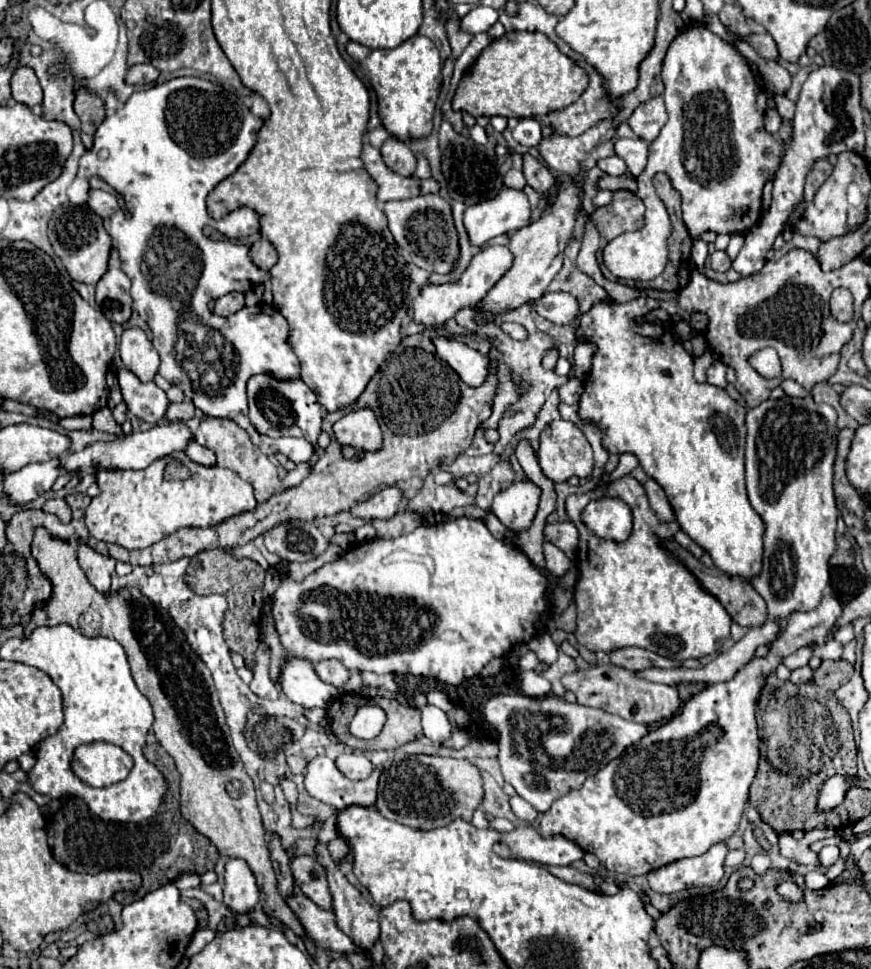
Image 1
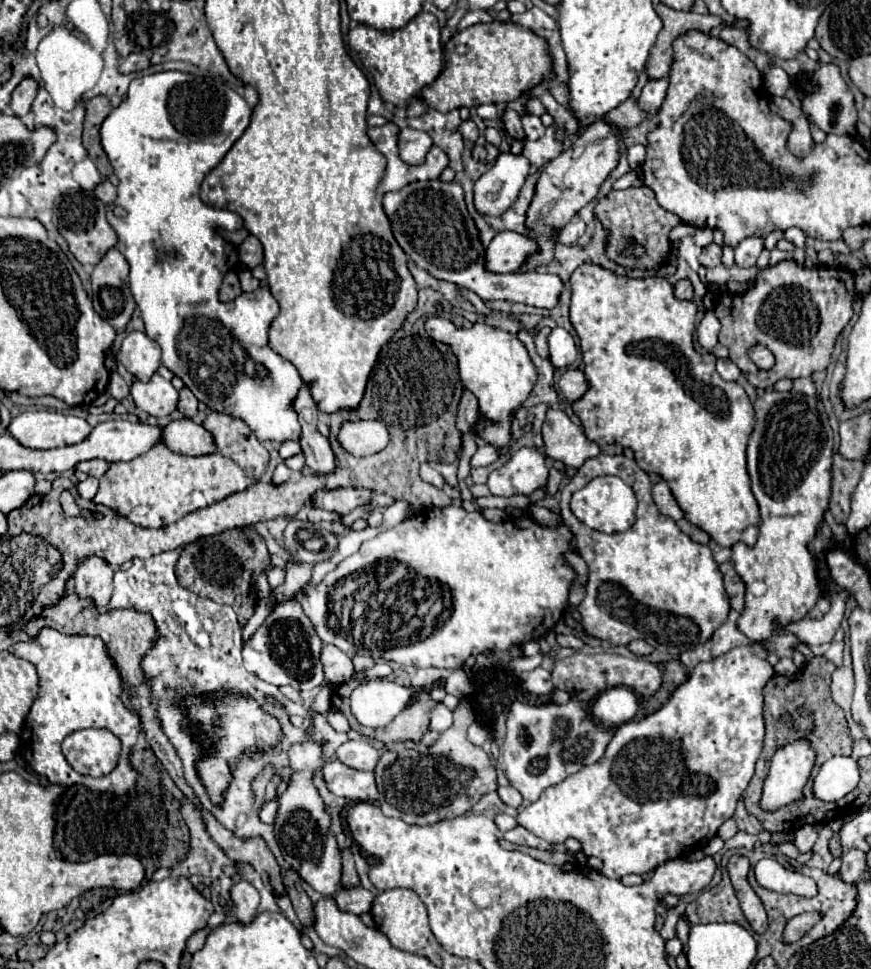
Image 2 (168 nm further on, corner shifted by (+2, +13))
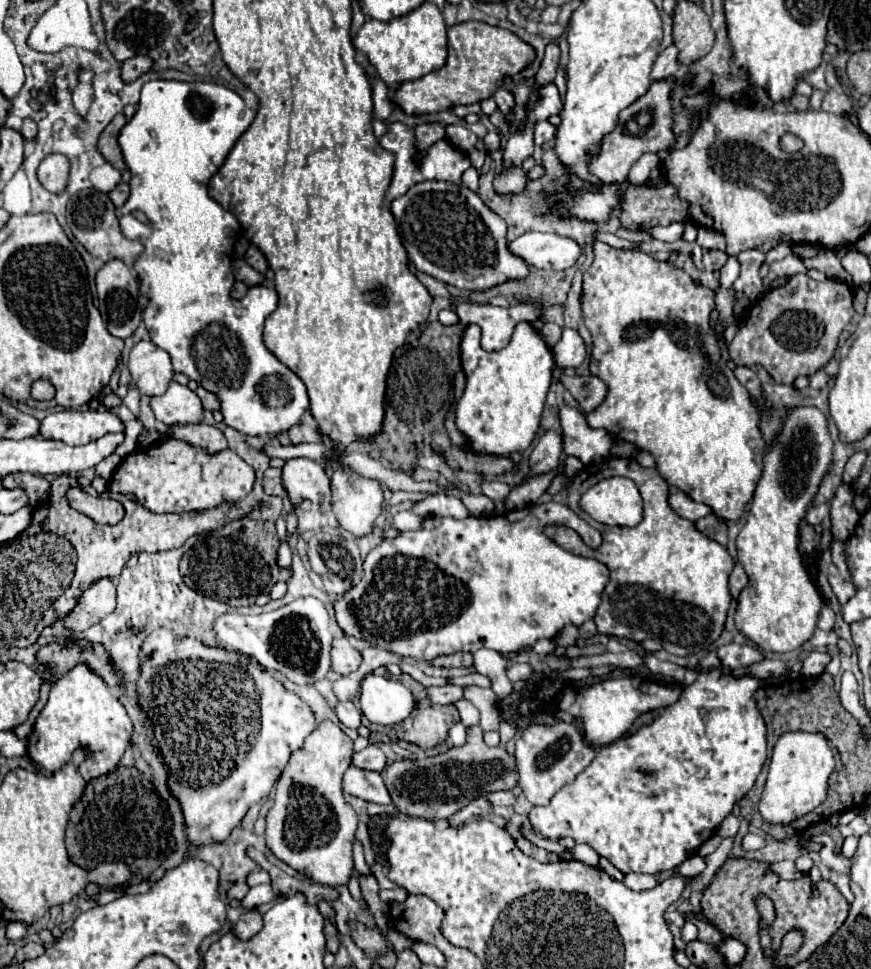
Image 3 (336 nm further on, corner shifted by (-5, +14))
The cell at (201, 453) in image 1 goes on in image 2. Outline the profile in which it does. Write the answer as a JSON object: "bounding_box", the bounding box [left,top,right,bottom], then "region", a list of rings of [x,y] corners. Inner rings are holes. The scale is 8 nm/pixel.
{"bounding_box":[161,419,217,457],"region":[[[191,419],[169,421],[167,425],[163,425],[161,443],[175,453],[191,457],[209,455],[217,451],[213,435],[203,425],[197,425]]]}

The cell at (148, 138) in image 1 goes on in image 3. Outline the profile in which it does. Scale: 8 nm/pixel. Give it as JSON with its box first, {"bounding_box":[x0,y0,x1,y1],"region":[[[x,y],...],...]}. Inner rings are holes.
{"bounding_box":[116,80,310,438],"region":[[[150,80],[150,82],[146,82],[142,86],[142,94],[140,94],[140,102],[138,102],[136,114],[126,122],[126,126],[120,130],[120,136],[118,136],[118,144],[120,144],[120,150],[124,154],[124,162],[128,164],[128,168],[132,172],[132,178],[130,178],[130,198],[126,200],[124,206],[116,208],[116,216],[120,220],[120,228],[122,228],[124,236],[130,238],[130,240],[140,240],[142,246],[144,246],[144,250],[134,260],[134,270],[138,272],[138,280],[140,280],[140,296],[148,302],[146,308],[144,308],[144,322],[146,322],[146,328],[150,332],[152,342],[156,346],[164,348],[170,354],[174,372],[186,374],[190,380],[198,382],[202,388],[206,388],[208,392],[212,392],[220,400],[226,426],[238,430],[240,434],[246,434],[246,436],[270,436],[270,438],[276,438],[278,434],[282,434],[282,432],[286,432],[292,426],[302,422],[302,416],[310,408],[308,392],[306,392],[304,382],[286,364],[282,364],[264,346],[264,340],[262,340],[264,322],[278,308],[276,290],[274,288],[266,288],[266,286],[256,286],[256,288],[250,288],[248,294],[241,300],[235,300],[230,296],[232,282],[234,282],[234,276],[232,276],[232,270],[230,270],[234,242],[232,242],[230,234],[232,234],[232,228],[238,224],[238,220],[228,210],[224,210],[218,202],[214,202],[208,196],[208,178],[214,176],[218,172],[218,168],[224,164],[224,160],[226,160],[228,152],[232,150],[234,142],[248,130],[248,126],[252,124],[254,116],[256,116],[256,112],[250,110],[244,104],[244,100],[234,90],[230,90],[226,86],[220,86],[220,84],[212,84],[212,82],[180,82],[180,80]]]}

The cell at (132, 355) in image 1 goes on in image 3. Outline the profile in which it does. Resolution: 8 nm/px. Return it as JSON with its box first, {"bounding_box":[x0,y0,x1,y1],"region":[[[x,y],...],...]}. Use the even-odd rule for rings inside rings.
{"bounding_box":[128,340,174,396],"region":[[[142,340],[132,346],[128,368],[138,390],[146,396],[164,394],[174,374],[168,352],[150,340]]]}

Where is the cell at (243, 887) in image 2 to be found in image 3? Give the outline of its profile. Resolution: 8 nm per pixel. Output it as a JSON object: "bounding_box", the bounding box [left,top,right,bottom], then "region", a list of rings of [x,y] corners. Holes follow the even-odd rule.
{"bounding_box":[234,908,262,940],"region":[[[252,908],[248,910],[244,916],[240,916],[238,924],[234,926],[234,934],[240,938],[240,940],[248,940],[252,938],[256,932],[260,932],[262,928],[262,912],[258,908]]]}

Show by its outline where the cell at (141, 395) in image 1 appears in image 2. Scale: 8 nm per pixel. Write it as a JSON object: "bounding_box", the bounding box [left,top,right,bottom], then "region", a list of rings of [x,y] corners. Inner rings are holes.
{"bounding_box":[131,373,179,417],"region":[[[159,373],[153,375],[149,383],[133,381],[131,387],[131,397],[135,399],[135,405],[143,409],[145,413],[153,417],[167,417],[177,409],[179,393],[171,385],[171,381],[165,381]]]}

